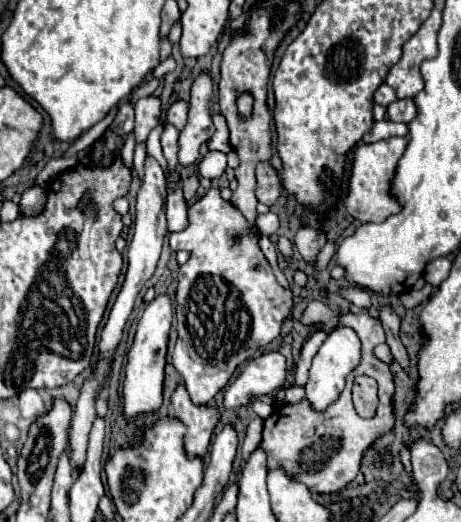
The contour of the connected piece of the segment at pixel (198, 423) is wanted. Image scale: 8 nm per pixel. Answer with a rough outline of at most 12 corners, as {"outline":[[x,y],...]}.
{"outline":[[184,383],[172,393],[170,415],[188,427],[188,455],[208,451],[220,409],[194,405]]}

